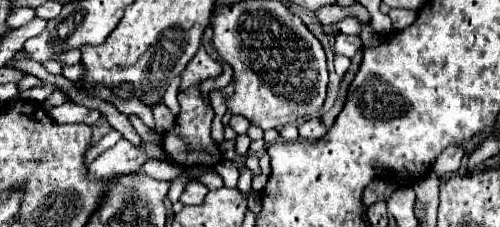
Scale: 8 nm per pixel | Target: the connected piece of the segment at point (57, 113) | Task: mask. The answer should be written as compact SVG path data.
M64 103L60 107L52 107L50 117L56 123L88 123L88 125L94 125L102 117L102 113L96 109L86 109L86 107L76 105L76 103Z

